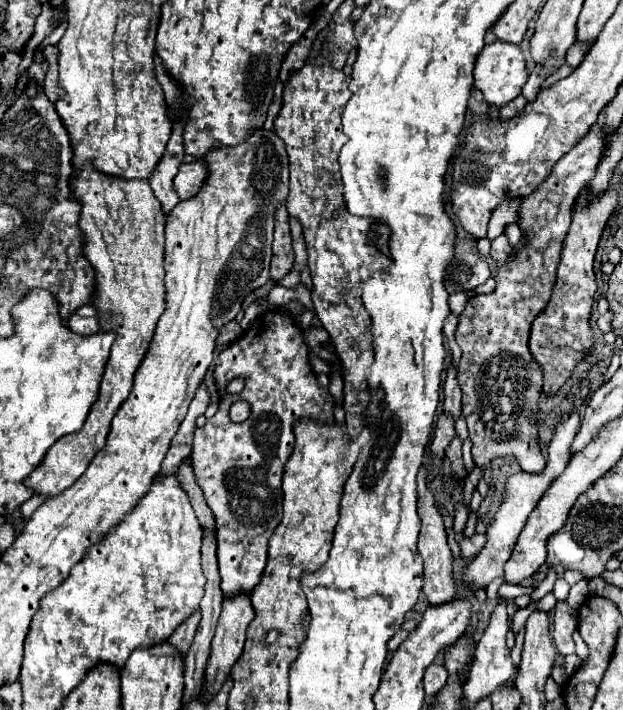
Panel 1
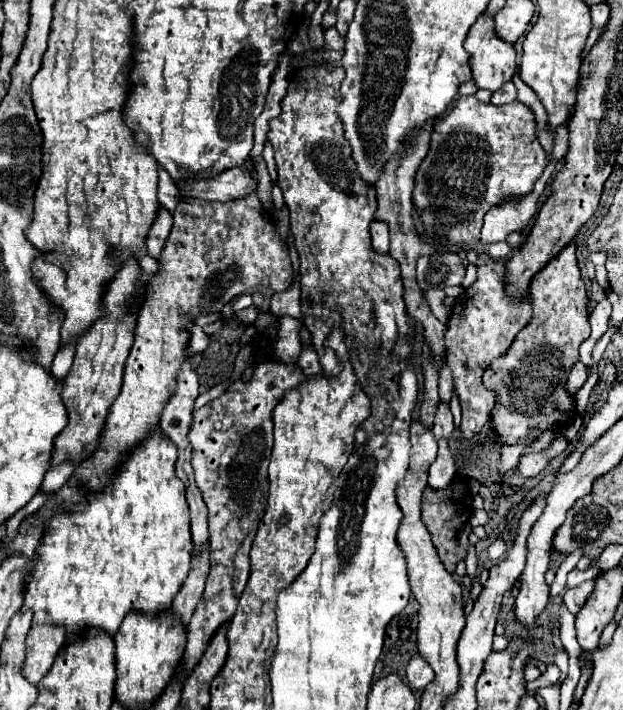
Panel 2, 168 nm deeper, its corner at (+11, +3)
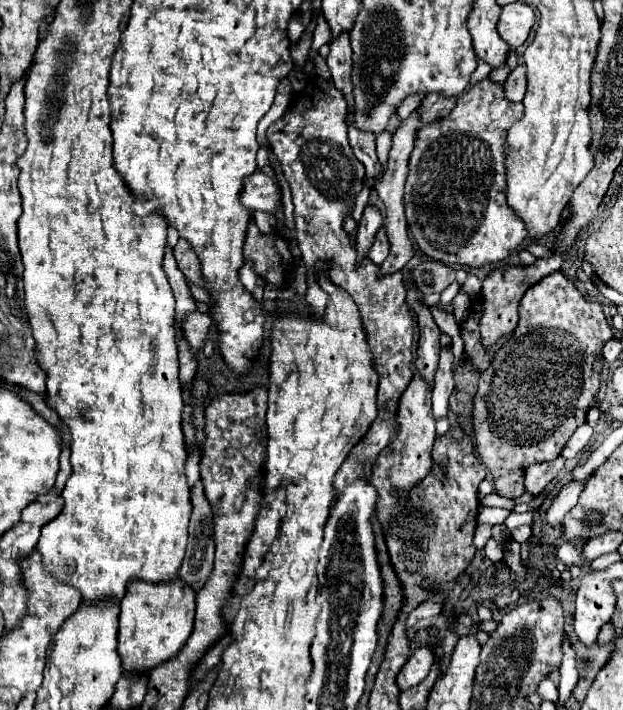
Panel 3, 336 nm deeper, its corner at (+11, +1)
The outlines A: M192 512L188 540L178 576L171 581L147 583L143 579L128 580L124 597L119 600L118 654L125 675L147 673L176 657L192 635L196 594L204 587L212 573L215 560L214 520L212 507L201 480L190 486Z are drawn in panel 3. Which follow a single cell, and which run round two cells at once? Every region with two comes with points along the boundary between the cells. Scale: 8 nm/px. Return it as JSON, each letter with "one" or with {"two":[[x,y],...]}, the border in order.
{"A":{"two":[[176,576],[179,576],[196,592]]}}

